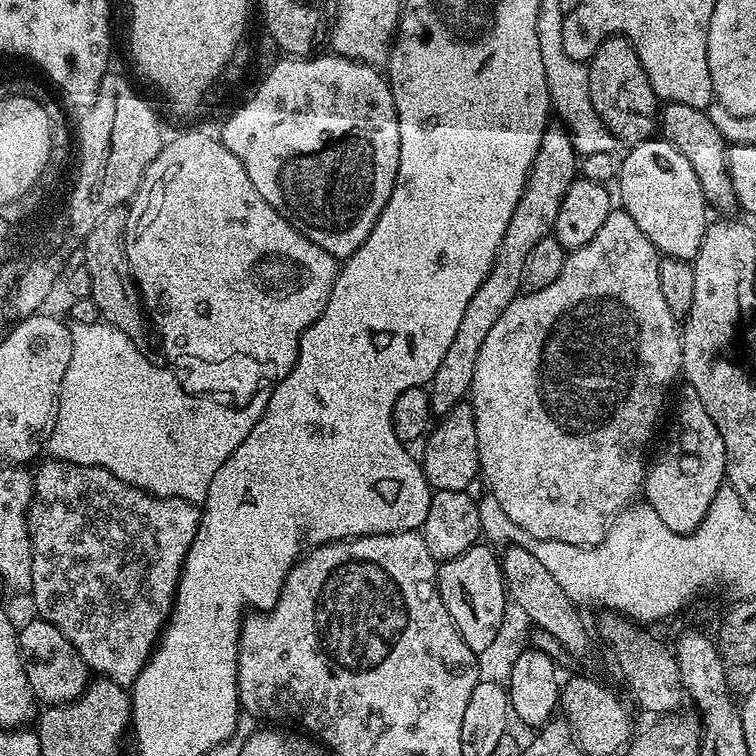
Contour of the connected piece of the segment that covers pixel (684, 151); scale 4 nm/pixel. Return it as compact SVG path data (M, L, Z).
M665 103L658 112L658 132L665 140L669 140L677 150L694 166L694 174L698 174L698 182L704 191L704 198L708 201L709 209L720 214L732 214L737 211L736 195L732 189L732 179L728 173L729 145L724 135L717 130L712 117L707 111L694 106Z

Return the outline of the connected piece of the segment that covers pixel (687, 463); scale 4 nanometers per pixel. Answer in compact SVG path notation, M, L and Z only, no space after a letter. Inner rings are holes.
M690 387L683 389L676 404L676 421L668 428L668 441L656 457L651 457L644 473L643 499L655 509L658 518L670 530L687 536L706 518L714 494L726 480L726 442L714 426L714 418L706 414L702 398Z

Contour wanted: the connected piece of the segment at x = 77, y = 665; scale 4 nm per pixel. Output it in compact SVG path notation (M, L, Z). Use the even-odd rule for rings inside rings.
M33 618L25 628L19 629L20 657L26 670L26 678L37 701L45 705L68 704L84 693L90 679L90 669L84 659L70 646L70 642L49 620Z

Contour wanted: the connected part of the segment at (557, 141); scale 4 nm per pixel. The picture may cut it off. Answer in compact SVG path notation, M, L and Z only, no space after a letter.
M548 127L532 163L532 169L528 171L528 181L514 210L514 218L510 218L510 226L506 226L496 263L492 265L490 274L486 274L482 286L478 286L478 294L470 298L470 306L466 306L466 314L462 314L458 334L454 334L454 342L450 342L446 349L446 358L442 358L438 370L434 370L432 375L430 395L432 410L437 417L443 418L453 406L461 403L471 393L478 350L482 350L482 342L486 342L486 334L490 334L494 322L502 318L502 310L506 310L506 306L510 306L510 302L514 302L514 298L521 295L524 267L530 250L534 250L534 246L538 246L542 238L553 235L558 206L562 206L562 198L577 176L578 157L572 145L572 137L563 127Z

